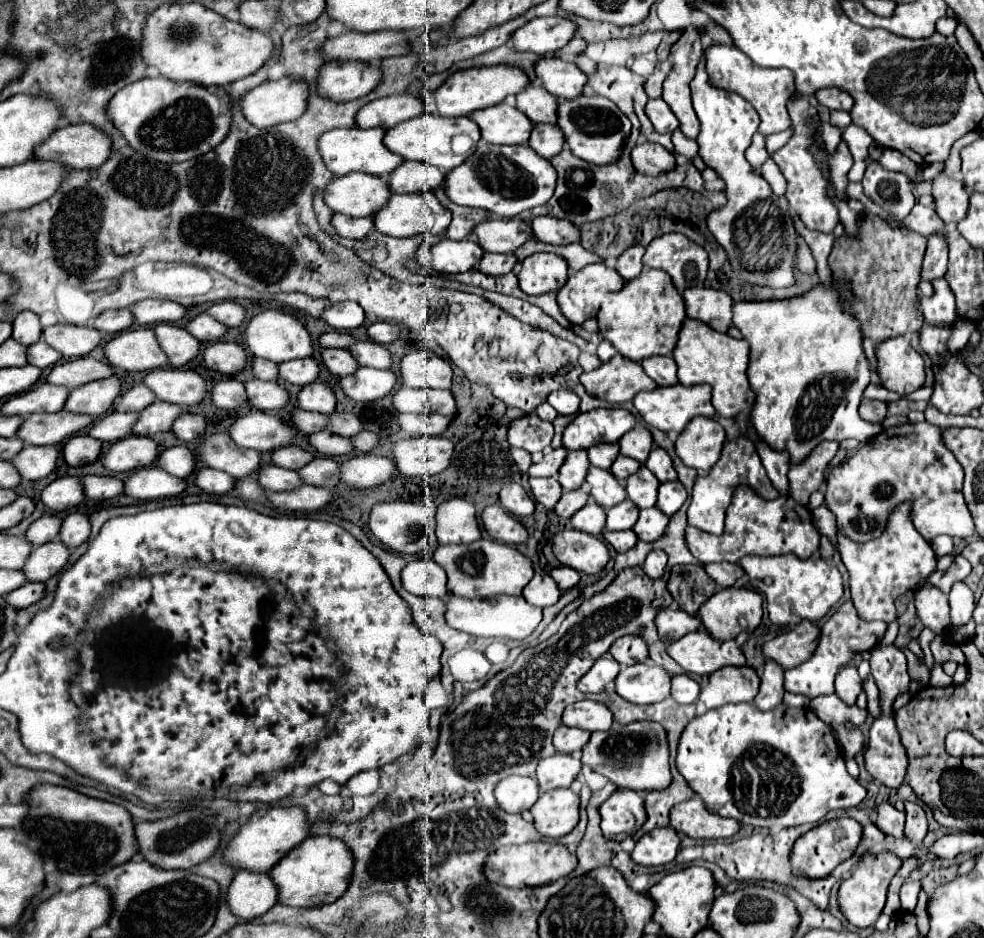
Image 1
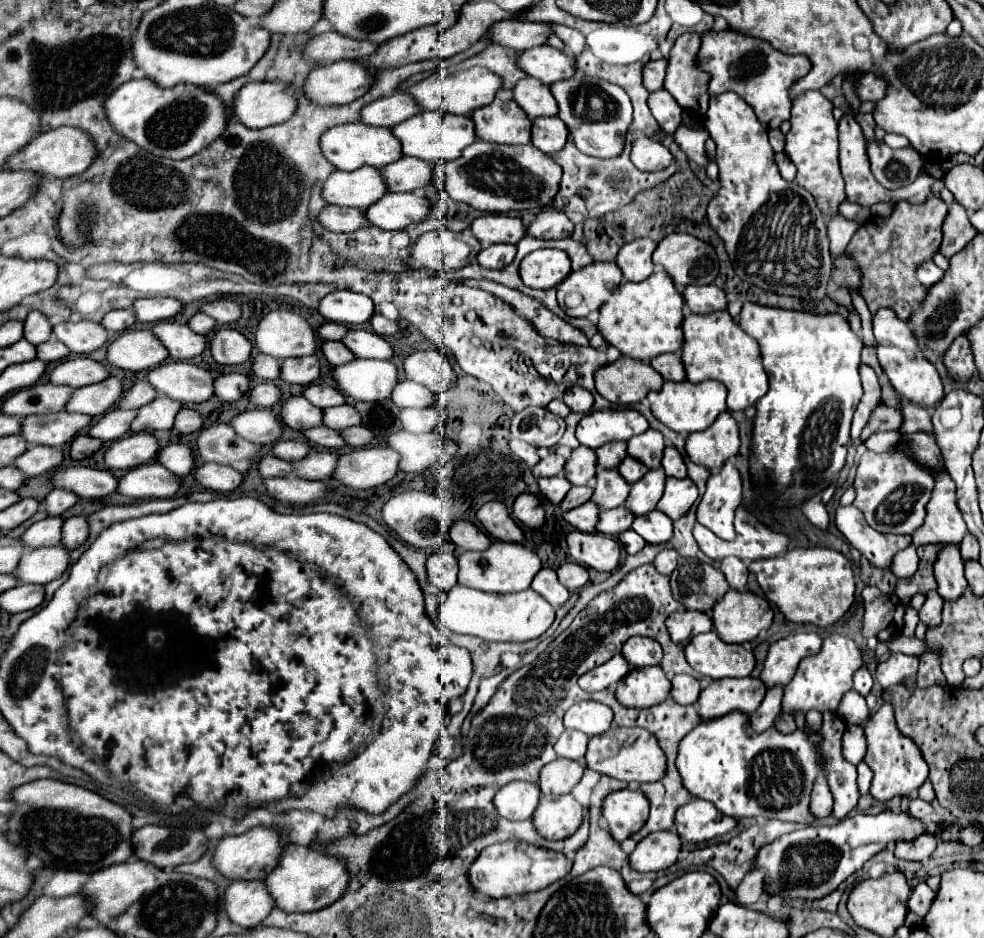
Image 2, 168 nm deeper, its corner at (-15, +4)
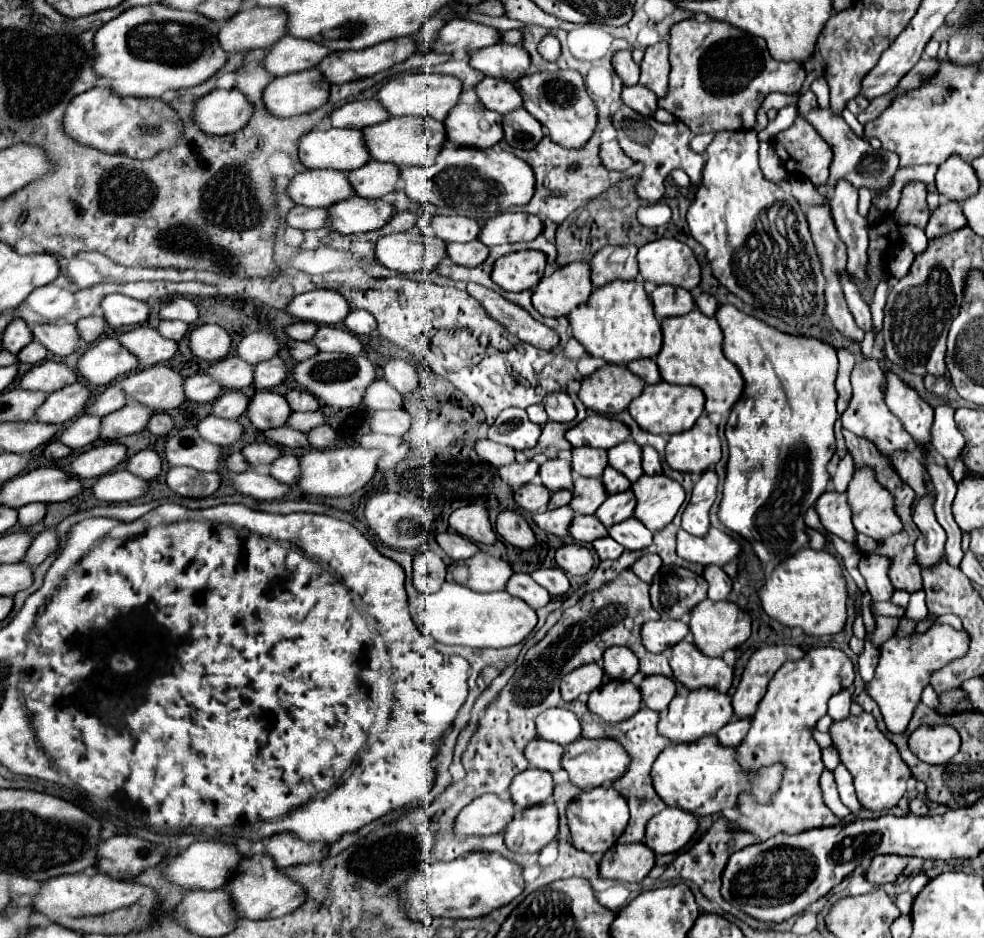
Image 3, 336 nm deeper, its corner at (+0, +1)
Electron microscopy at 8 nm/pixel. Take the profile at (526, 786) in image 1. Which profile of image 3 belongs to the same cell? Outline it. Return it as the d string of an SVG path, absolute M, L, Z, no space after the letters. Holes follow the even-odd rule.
M484 794L472 800L456 818L456 834L458 836L490 836L502 832L514 816L514 804L510 798L502 798L498 794Z

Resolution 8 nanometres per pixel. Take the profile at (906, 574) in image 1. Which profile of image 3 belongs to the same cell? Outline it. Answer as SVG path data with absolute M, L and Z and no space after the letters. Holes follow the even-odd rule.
M824 492L816 502L816 512L820 516L822 526L830 534L846 540L848 544L860 550L860 546L856 544L856 530L850 520L850 506L846 502L846 494Z

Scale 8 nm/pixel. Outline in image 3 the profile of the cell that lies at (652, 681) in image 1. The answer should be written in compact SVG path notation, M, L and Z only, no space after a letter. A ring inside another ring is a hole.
M610 680L590 694L588 706L602 720L618 724L640 710L642 696L632 680Z

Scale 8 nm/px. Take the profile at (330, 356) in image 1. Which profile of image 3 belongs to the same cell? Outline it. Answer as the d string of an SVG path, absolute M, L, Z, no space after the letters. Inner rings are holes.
M290 340L288 342L288 348L290 348L292 358L298 360L298 362L304 362L304 360L316 356L316 352L318 352L318 348L312 342L296 342L296 340Z

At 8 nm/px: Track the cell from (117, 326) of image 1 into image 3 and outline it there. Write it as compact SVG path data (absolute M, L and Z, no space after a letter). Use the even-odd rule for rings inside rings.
M88 316L88 318L82 318L76 322L76 328L78 328L82 340L86 340L86 342L98 340L104 334L106 326L108 324L104 324L102 316Z

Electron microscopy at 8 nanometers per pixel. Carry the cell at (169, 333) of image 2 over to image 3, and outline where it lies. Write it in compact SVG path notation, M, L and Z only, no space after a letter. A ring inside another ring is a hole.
M140 326L130 332L124 332L118 336L118 340L140 360L142 368L166 362L178 350L176 342L160 336L156 328L148 328L148 326Z

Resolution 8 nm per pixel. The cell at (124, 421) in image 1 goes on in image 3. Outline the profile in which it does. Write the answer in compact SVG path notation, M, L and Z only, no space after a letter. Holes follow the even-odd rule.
M82 414L78 420L74 420L62 434L60 434L60 442L78 450L84 446L94 444L100 438L100 424L102 418L100 416L88 416Z

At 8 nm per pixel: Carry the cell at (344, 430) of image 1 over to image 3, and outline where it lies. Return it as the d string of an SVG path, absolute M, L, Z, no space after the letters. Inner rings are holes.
M316 410L316 412L292 412L290 420L288 420L288 426L300 430L300 432L310 432L312 428L318 428L326 424L326 416Z

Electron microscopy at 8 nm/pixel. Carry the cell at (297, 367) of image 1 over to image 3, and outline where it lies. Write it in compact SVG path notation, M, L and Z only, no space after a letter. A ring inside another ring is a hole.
M274 356L272 360L264 360L254 366L254 386L256 388L274 388L286 380L286 364L280 356Z

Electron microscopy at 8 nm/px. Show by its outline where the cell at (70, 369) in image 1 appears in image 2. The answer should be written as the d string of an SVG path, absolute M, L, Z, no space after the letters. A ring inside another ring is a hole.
M73 357L67 359L63 363L59 363L51 373L49 373L49 381L55 385L67 385L67 387L83 387L83 385L91 385L91 383L99 383L103 379L109 377L109 371L89 359L89 357Z

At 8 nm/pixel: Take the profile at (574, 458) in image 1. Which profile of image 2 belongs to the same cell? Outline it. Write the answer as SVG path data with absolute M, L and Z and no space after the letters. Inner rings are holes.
M577 447L563 469L571 485L587 485L595 477L595 471L595 451L589 447Z

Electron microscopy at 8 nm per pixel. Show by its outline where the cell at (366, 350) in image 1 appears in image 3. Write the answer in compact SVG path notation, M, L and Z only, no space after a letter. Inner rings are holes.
M320 326L312 342L320 348L320 352L344 352L350 356L362 354L360 340L352 332L336 326Z

